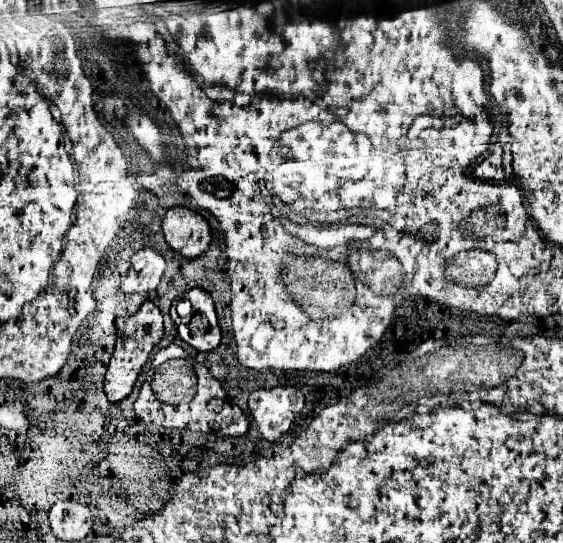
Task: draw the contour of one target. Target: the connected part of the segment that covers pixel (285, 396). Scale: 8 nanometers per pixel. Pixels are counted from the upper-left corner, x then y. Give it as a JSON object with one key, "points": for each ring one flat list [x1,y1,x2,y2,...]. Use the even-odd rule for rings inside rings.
{"points":[[295,387,257,389,249,395,249,413,267,441,279,439,291,429,293,419,303,409,303,393]]}

